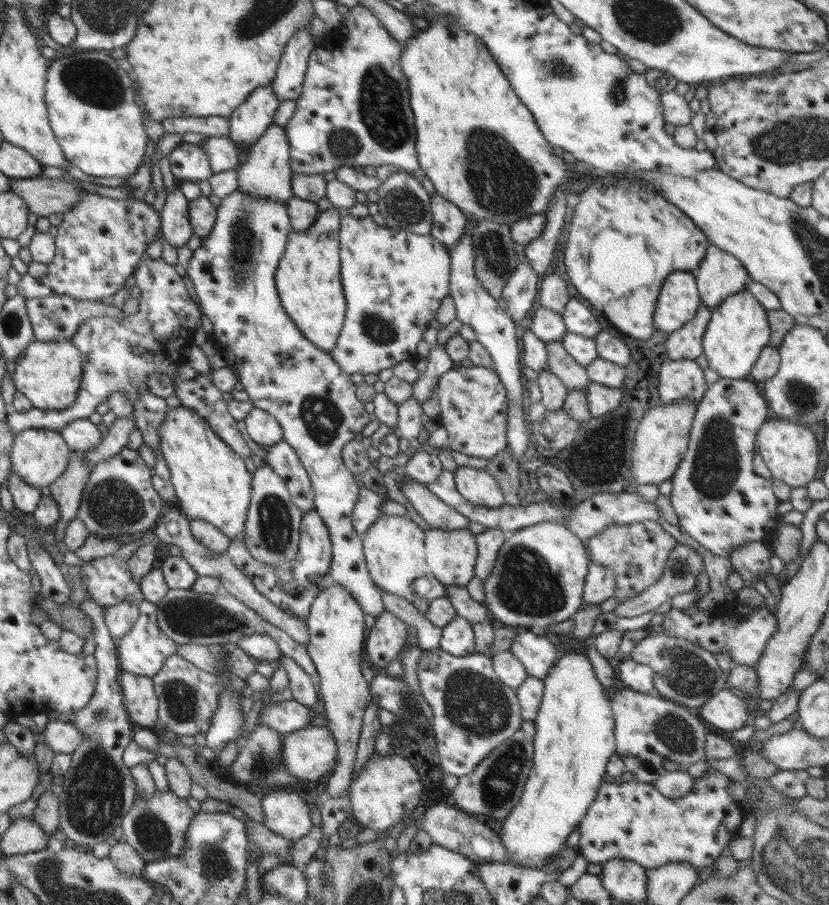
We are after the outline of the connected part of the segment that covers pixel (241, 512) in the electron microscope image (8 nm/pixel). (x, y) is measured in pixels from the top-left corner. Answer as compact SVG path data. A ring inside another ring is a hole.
M184 405L170 407L166 422L158 426L159 449L171 474L178 506L188 519L205 520L231 540L242 537L251 499L251 480L240 458L206 422Z

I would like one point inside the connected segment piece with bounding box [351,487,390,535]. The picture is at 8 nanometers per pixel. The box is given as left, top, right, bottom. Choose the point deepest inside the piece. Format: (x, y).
(367, 509)

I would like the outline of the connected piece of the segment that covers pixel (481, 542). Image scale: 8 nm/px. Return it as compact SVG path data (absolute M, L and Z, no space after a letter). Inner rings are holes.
M486 529L475 534L477 542L477 561L475 564L475 576L483 582L492 574L494 561L498 558L498 551L504 545L507 533L498 529Z

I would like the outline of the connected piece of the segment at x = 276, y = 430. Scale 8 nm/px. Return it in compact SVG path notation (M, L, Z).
M254 407L244 419L247 434L257 444L272 446L283 440L283 431L276 418L262 409Z

